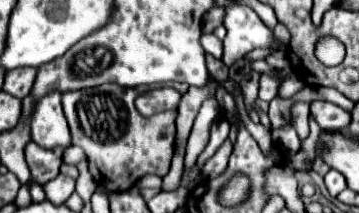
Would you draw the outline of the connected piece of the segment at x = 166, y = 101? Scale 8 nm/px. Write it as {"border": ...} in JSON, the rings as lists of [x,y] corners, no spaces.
{"border":[[[172,87],[152,89],[152,91],[146,91],[146,93],[138,95],[136,109],[146,117],[154,115],[154,113],[160,113],[160,111],[168,111],[168,109],[178,109],[180,97],[182,95]]]}

